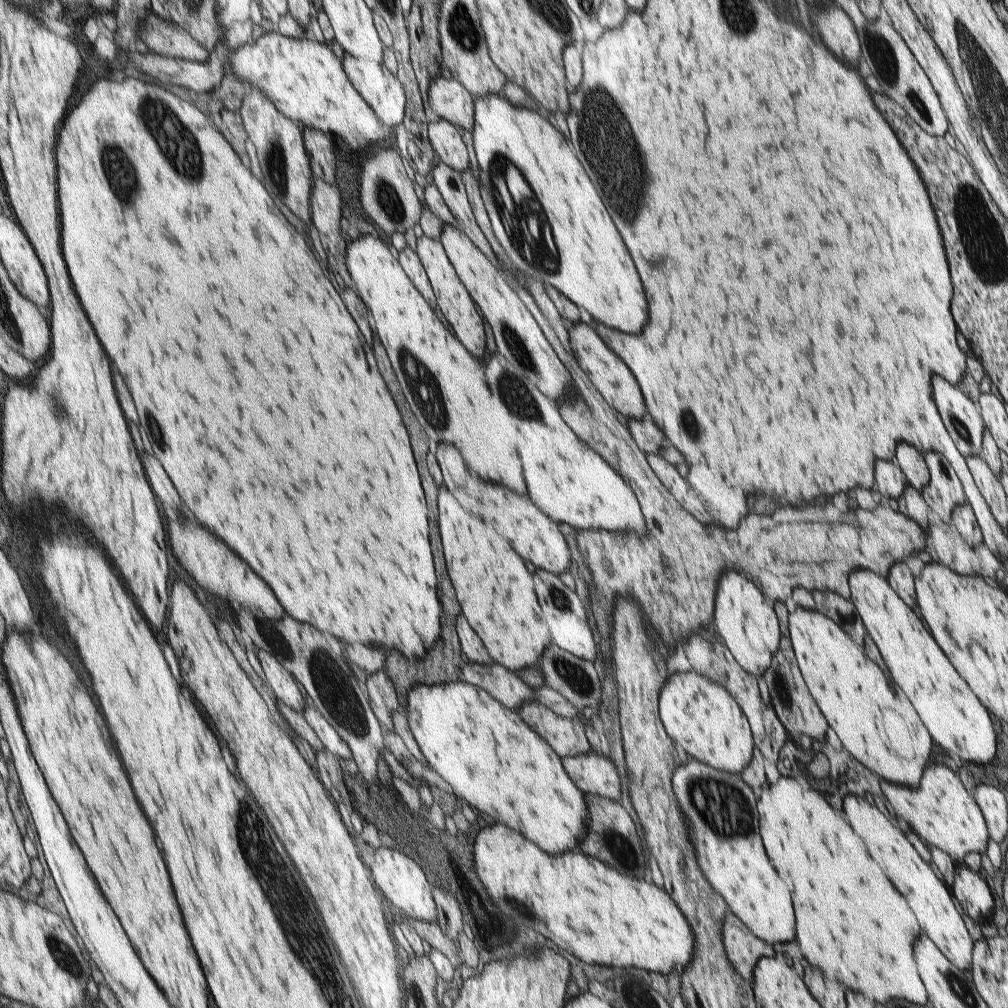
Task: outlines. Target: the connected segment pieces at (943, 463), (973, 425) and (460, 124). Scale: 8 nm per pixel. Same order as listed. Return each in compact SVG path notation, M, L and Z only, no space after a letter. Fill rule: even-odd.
M925 452L923 455L930 482L924 486L921 494L930 508L937 509L941 520L950 525L952 510L967 501L962 483L950 462L940 452Z
M942 376L934 380L934 400L957 448L965 457L979 455L986 428L976 404Z
M438 76L434 82L430 82L429 98L430 106L434 113L439 116L440 120L446 120L446 122L450 122L452 126L460 130L465 128L469 132L472 132L475 121L475 101L468 94L468 90L454 77L442 78L442 76Z

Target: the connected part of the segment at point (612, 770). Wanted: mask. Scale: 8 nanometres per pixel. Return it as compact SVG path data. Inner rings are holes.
M591 752L574 758L566 756L561 759L566 774L583 793L608 798L612 802L621 802L620 777L614 762L608 756Z

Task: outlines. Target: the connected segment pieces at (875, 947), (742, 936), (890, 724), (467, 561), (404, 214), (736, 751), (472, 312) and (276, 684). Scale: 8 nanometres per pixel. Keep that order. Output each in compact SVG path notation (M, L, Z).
M782 775L776 784L769 782L766 788L762 788L758 812L762 840L766 840L770 856L774 856L774 864L782 868L782 876L790 876L790 884L794 884L794 908L798 908L798 944L803 958L824 976L836 978L848 988L872 996L878 1004L886 1004L892 1000L892 996L900 996L912 1004L926 1006L928 991L914 962L914 942L920 934L916 916L904 896L872 860L864 842L848 824L846 814L836 814L836 810L816 790L802 788L800 782Z
M732 911L725 915L724 945L733 967L746 979L754 982L754 968L761 958L774 958L777 949L754 936L753 932Z
M794 606L788 613L788 626L804 682L843 747L882 780L917 789L932 752L932 738L908 696L825 614Z
M440 486L438 490L438 510L440 514L448 514L446 518L450 520L452 540L444 532L444 538L448 538L444 544L444 556L456 596L460 598L462 590L472 592L470 600L458 600L461 612L470 624L474 624L474 628L478 628L478 632L482 632L480 637L494 662L512 672L538 666L542 653L550 644L551 632L541 616L542 609L534 594L532 576L522 558L490 524L468 514L448 492L447 486Z
M384 148L384 150L376 152L374 156L370 156L370 158L364 162L362 170L360 170L360 172L362 172L362 174L360 174L362 206L366 214L368 214L370 221L388 236L392 236L395 232L404 234L404 232L414 228L414 226L420 222L422 214L422 206L420 206L420 201L414 191L414 184L408 175L406 175L404 168L402 156L399 151L392 150L392 148Z
M694 669L667 676L666 688L662 688L660 692L659 714L661 720L665 722L666 732L683 747L687 754L696 756L696 760L702 760L702 764L709 764L712 768L728 774L732 772L741 774L753 759L755 745L746 715L727 690L724 690L720 684L704 678Z
M424 235L422 238L417 238L416 244L416 252L418 256L421 257L421 263L425 266L430 284L436 293L436 305L440 308L440 312L444 314L444 318L448 320L452 330L454 330L454 334L456 334L458 340L464 345L464 348L466 348L472 356L483 358L484 354L486 354L486 330L484 330L482 316L480 316L474 300L470 298L470 294L468 294L468 290L466 290L466 287L462 284L460 277L456 274L442 243Z
M257 647L255 649L267 672L268 683L274 689L278 700L284 701L296 712L305 714L307 711L306 690L302 687L302 684L276 656L263 649Z

